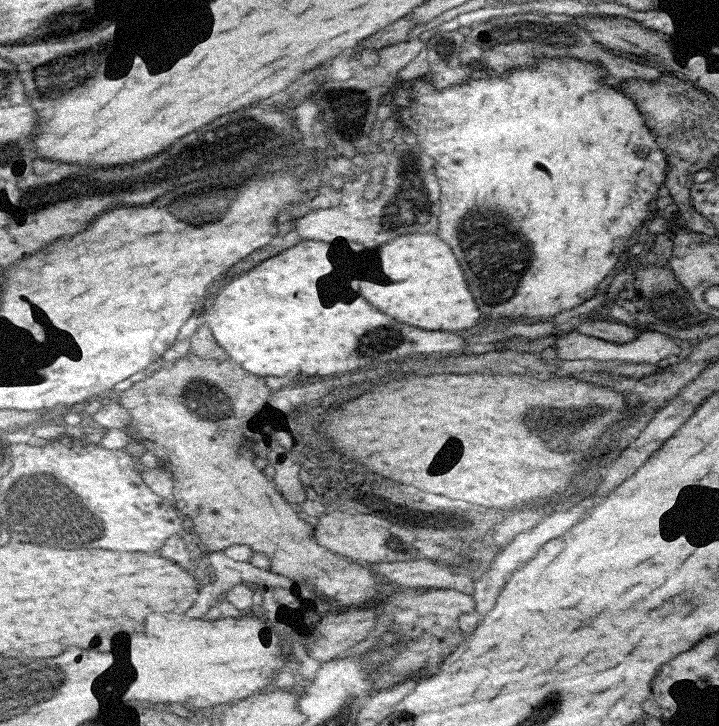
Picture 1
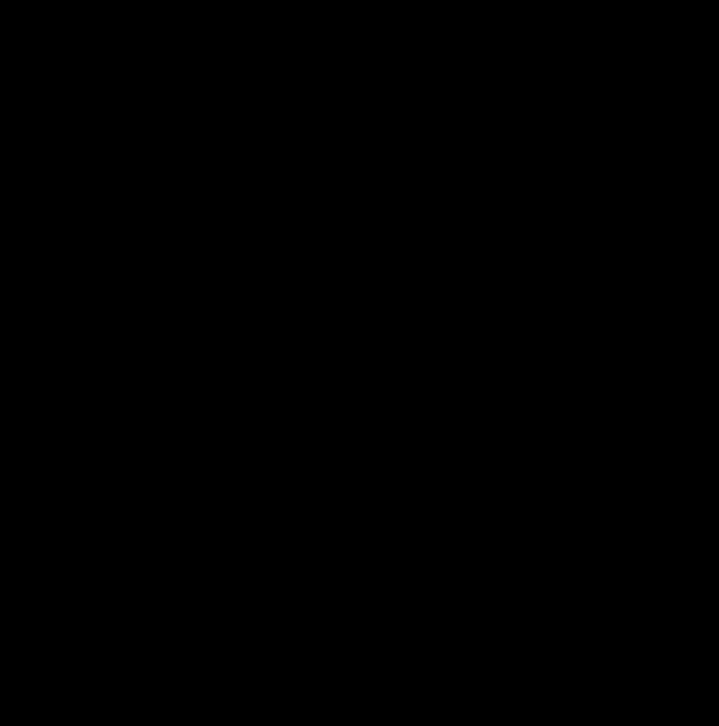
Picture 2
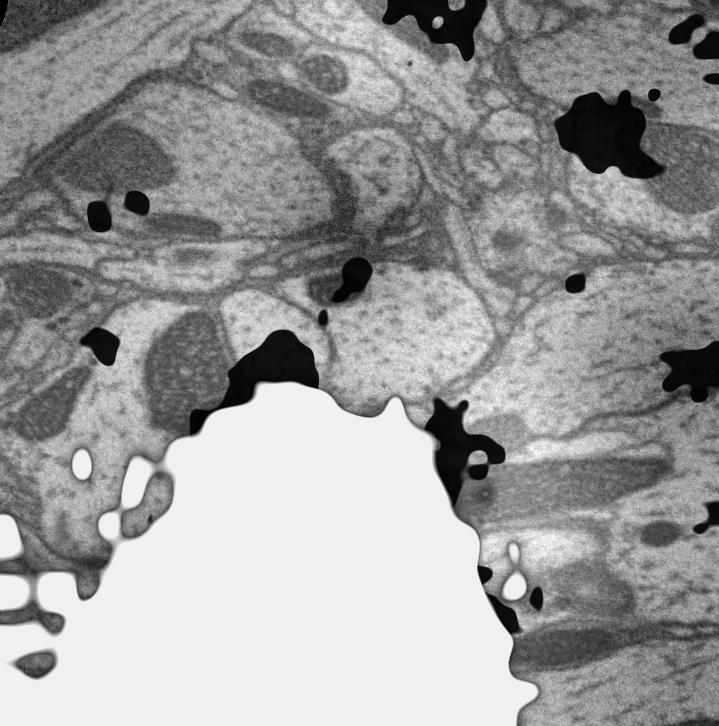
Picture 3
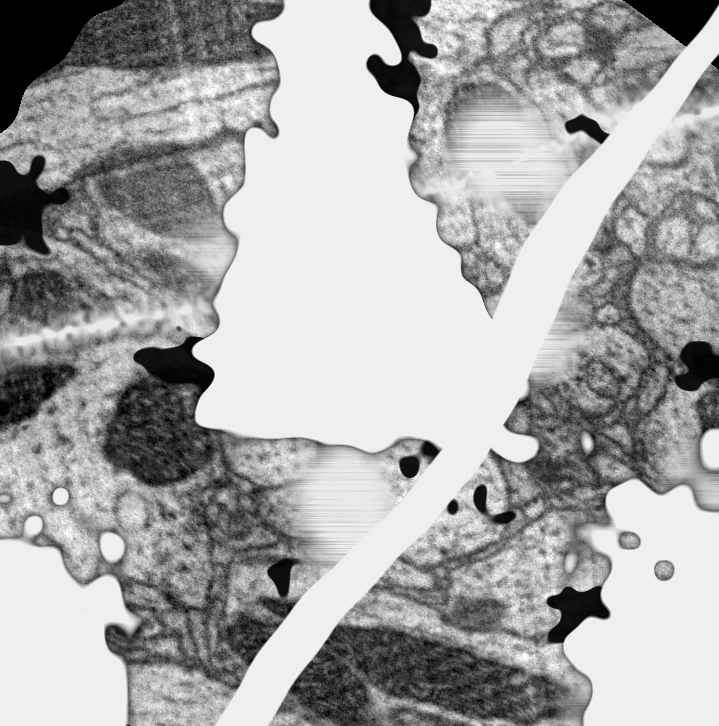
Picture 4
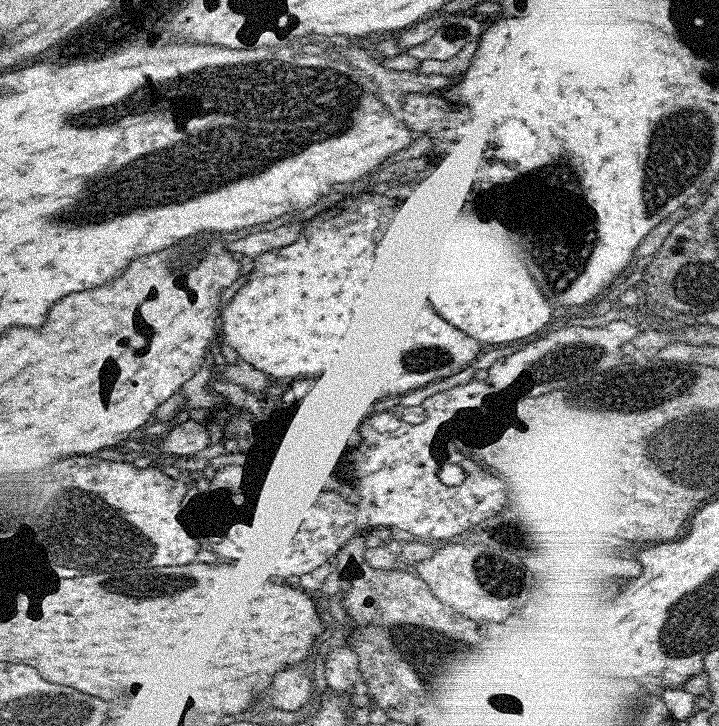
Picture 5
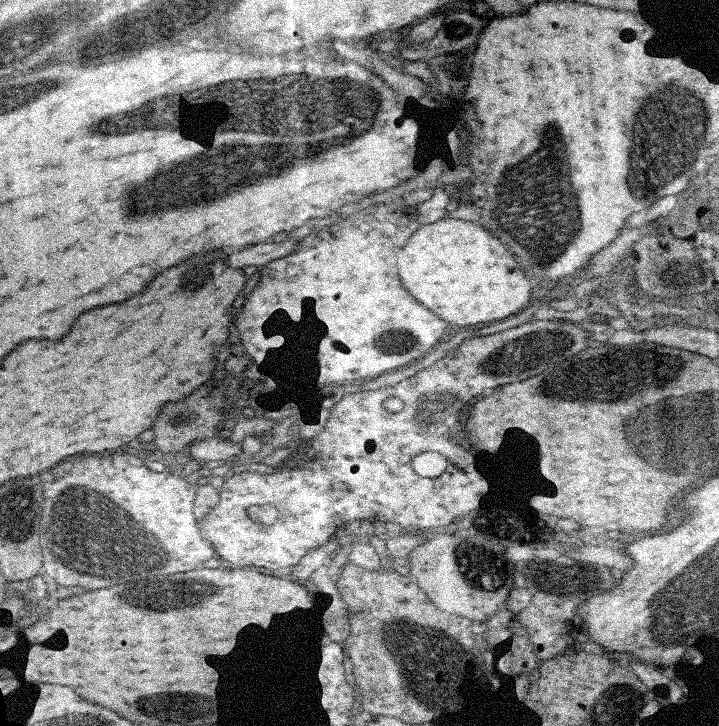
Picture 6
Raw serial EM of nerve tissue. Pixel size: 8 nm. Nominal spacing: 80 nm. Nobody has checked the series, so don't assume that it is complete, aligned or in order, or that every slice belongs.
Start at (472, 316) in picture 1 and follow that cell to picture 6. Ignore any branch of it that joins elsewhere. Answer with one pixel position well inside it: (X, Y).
(456, 268)

